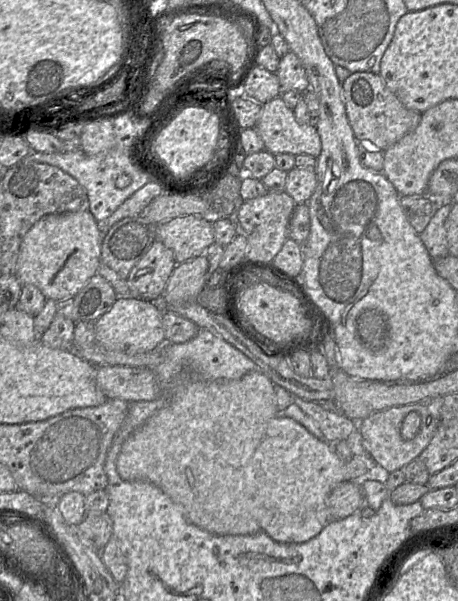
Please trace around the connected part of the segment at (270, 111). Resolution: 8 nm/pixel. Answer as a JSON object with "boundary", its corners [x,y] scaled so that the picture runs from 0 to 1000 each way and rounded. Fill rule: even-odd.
{"boundary":[[[614,160],[574,173],[557,215],[576,238],[576,250],[594,256],[670,256],[692,263],[701,255],[701,233],[686,206],[655,206],[640,183],[627,178]]]}

